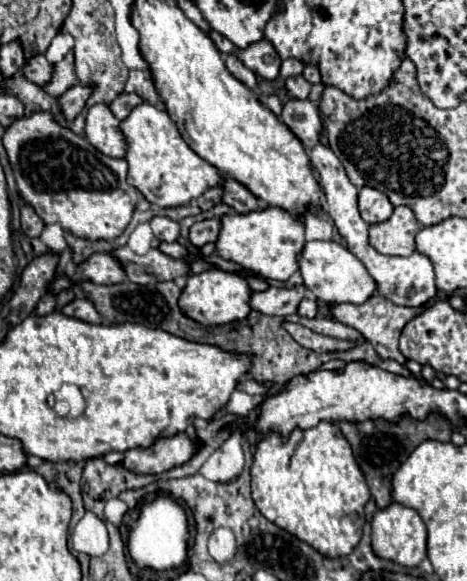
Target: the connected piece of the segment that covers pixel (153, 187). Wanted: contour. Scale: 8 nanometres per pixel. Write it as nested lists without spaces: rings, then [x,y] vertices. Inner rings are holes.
[[[142,102],[130,112],[130,118],[122,120],[120,126],[128,144],[128,184],[138,188],[150,204],[160,208],[186,206],[208,188],[220,188],[224,184],[224,174],[188,148],[166,110]]]

